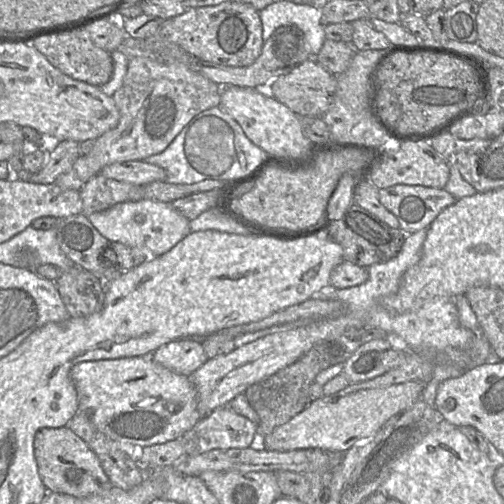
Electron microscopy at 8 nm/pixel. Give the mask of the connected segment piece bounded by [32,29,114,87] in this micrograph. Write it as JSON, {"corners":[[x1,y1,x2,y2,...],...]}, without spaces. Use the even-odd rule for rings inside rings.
{"corners":[[85,29,42,36,36,39,32,46,41,53,53,67,75,80,100,87,107,83,113,74,114,66,111,53,97,47]]}

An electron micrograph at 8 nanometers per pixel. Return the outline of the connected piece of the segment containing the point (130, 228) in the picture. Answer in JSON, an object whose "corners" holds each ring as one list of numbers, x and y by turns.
{"corners":[[151,199,118,203,103,211,86,215,91,224,108,241,121,242,146,251,150,257,160,256,190,233,190,220,171,203]]}

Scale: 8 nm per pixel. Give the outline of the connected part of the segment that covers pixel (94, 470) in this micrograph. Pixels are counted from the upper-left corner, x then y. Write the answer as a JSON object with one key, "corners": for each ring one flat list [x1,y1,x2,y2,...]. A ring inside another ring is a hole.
{"corners":[[66,425,39,429,35,434,33,447,38,472,48,492,81,498,113,486,101,466,98,455]]}

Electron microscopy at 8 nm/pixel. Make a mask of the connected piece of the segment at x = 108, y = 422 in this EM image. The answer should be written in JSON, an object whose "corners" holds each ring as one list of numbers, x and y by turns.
{"corners":[[150,356,80,362,72,367,70,378,78,395,78,412,84,413,99,431,117,442,133,459,136,459,134,445,146,447,180,439,202,418,191,379,165,368]]}

